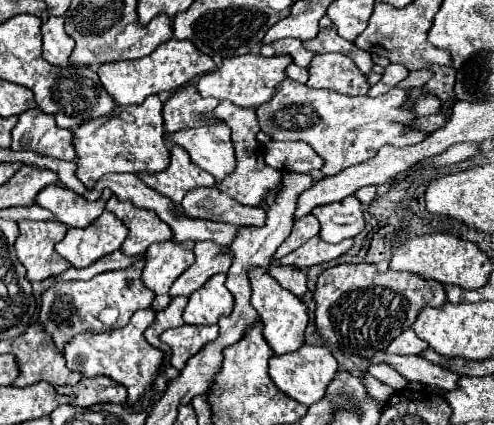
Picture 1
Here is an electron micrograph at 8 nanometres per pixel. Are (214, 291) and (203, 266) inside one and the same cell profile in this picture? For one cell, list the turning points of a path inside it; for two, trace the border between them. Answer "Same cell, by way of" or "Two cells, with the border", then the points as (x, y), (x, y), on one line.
Two cells, with the border (188, 298), (196, 289), (200, 289), (210, 277), (218, 273), (226, 273)

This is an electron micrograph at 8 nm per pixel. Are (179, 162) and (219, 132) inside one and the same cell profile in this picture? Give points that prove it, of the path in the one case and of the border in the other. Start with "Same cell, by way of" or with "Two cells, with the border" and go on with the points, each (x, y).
Two cells, with the border (170, 145), (181, 145), (188, 152), (190, 159), (200, 169), (205, 169), (208, 173), (211, 173), (211, 176), (214, 176), (217, 184)

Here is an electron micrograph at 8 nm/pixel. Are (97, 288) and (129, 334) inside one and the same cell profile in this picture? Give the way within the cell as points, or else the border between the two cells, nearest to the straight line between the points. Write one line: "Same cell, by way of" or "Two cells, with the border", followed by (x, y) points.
Two cells, with the border (63, 351), (65, 349), (64, 345), (74, 335), (85, 332), (103, 333), (122, 328), (128, 324), (130, 317), (136, 311), (151, 307)

